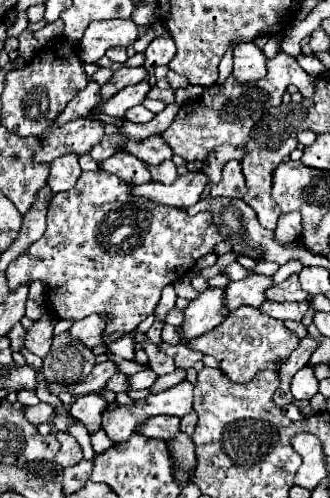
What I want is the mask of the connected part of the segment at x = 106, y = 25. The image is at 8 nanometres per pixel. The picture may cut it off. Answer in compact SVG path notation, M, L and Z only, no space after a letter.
M96 20L80 40L78 56L82 62L96 62L112 46L130 46L136 42L138 26L132 20Z

